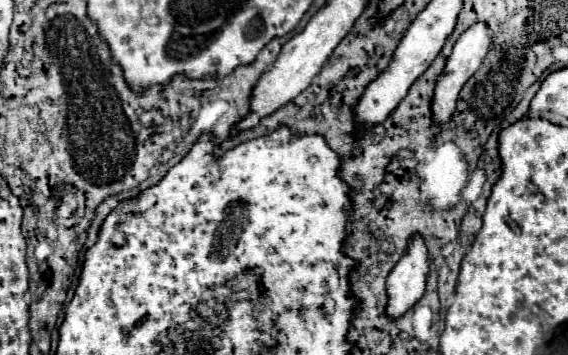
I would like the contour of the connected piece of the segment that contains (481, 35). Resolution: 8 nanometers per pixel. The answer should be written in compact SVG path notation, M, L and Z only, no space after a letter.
M475 22L473 26L469 26L459 36L459 40L453 46L451 56L447 58L447 66L445 66L443 74L439 76L437 86L435 86L435 96L433 96L433 104L431 104L431 112L433 112L433 122L435 124L443 124L443 122L447 122L451 118L451 114L455 110L455 102L457 102L459 90L479 70L489 46L491 46L491 34L489 34L489 28L487 28L485 22Z

